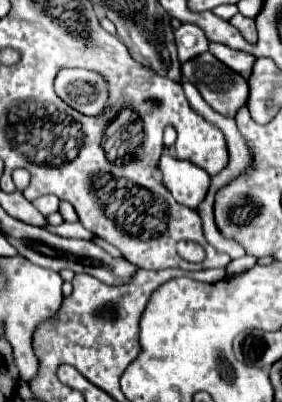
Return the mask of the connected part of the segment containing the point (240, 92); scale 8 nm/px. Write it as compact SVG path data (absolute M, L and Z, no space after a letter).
M209 51L183 63L183 79L193 83L199 89L201 97L221 115L233 117L235 109L239 109L239 105L245 105L245 101L247 101L247 81L243 77L239 77L233 69L219 63Z

